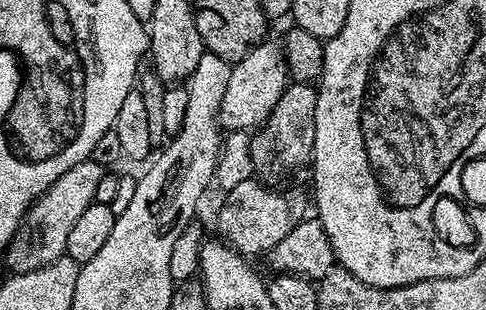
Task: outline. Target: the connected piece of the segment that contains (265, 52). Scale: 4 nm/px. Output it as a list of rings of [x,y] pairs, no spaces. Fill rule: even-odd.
[[[258,43],[243,60],[230,67],[227,92],[224,93],[218,114],[218,125],[224,131],[254,129],[262,125],[288,86],[289,73],[284,53],[278,45],[267,43]]]

